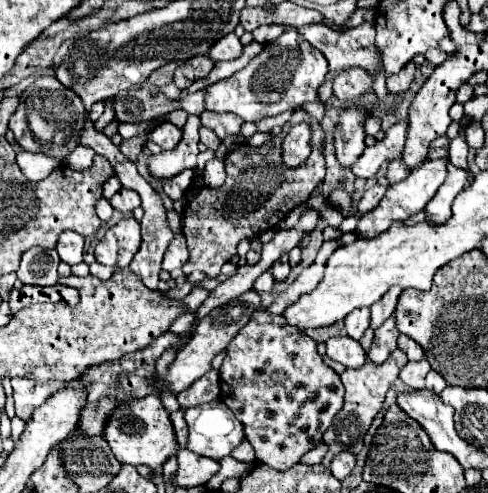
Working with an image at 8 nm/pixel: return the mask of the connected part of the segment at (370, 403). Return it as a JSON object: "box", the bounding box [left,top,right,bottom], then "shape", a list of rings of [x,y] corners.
{"box":[322,349,408,467],"shape":[[[396,349],[396,351],[386,359],[386,363],[382,363],[380,367],[374,365],[374,363],[370,363],[370,361],[366,361],[366,365],[360,367],[360,369],[344,369],[344,371],[340,373],[340,381],[342,381],[342,385],[344,385],[344,389],[346,389],[346,393],[344,393],[344,407],[342,407],[342,411],[334,417],[330,429],[328,429],[328,431],[324,433],[324,437],[322,437],[324,445],[328,445],[328,453],[326,453],[324,459],[322,459],[322,463],[324,463],[326,467],[330,465],[332,457],[334,457],[336,453],[340,453],[340,451],[355,451],[355,455],[357,455],[362,450],[362,437],[366,435],[366,431],[368,431],[372,419],[376,417],[376,413],[382,409],[386,391],[388,391],[390,385],[396,381],[400,369],[402,369],[406,363],[408,363],[406,353],[400,351],[400,349]]]}

